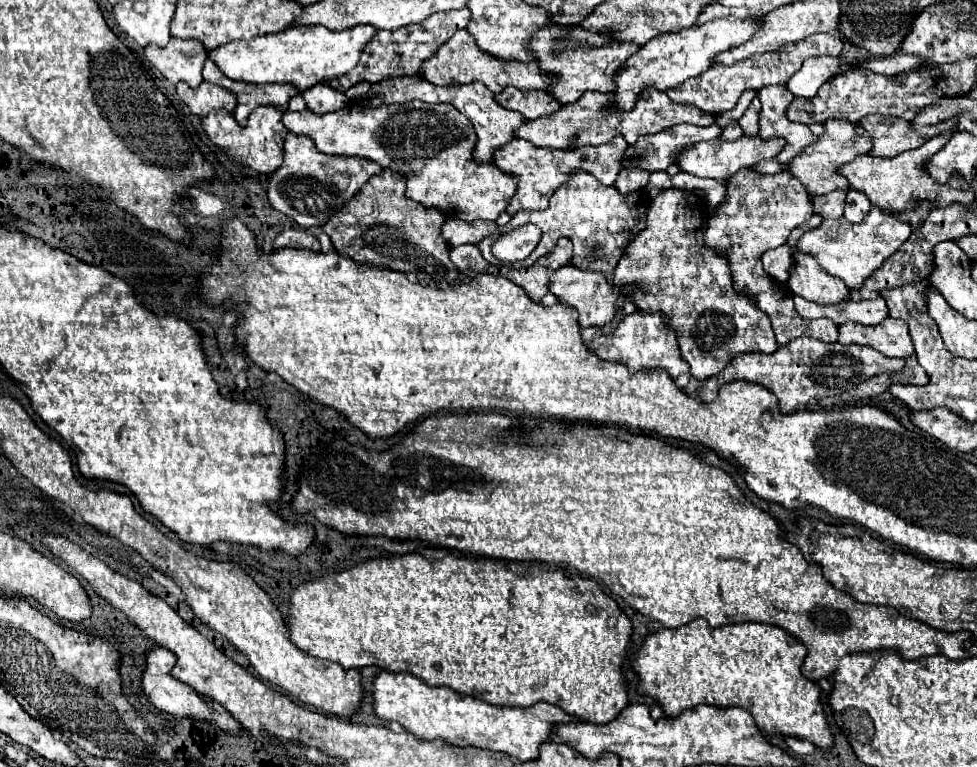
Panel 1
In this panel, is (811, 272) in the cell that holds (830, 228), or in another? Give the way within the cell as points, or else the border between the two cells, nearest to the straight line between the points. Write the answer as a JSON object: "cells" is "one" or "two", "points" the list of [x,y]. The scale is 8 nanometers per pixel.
{"cells":"two","points":[[792,254],[801,252],[812,255],[813,259],[816,259],[817,263],[823,268],[823,271],[826,271],[833,277],[841,278],[851,291]]}

